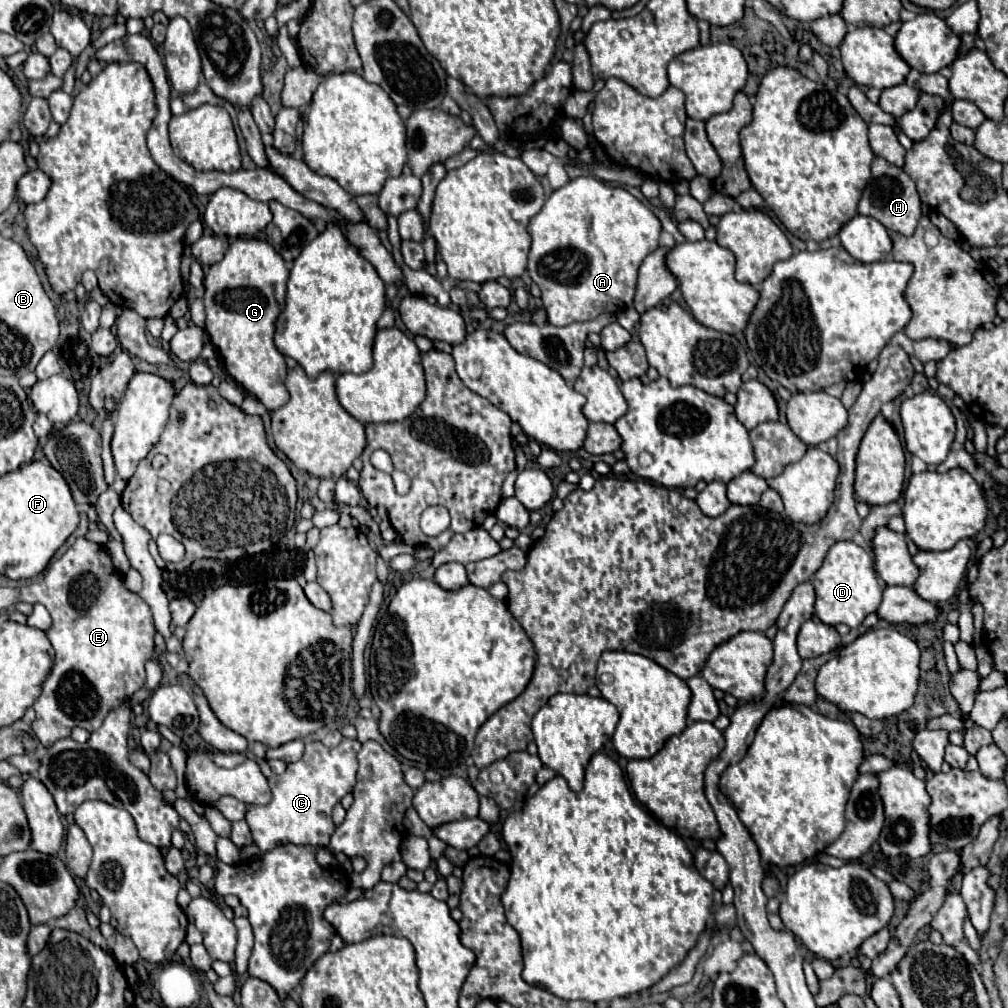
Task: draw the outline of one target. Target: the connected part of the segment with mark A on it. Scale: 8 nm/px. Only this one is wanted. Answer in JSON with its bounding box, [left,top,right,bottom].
[527,177,661,325]

